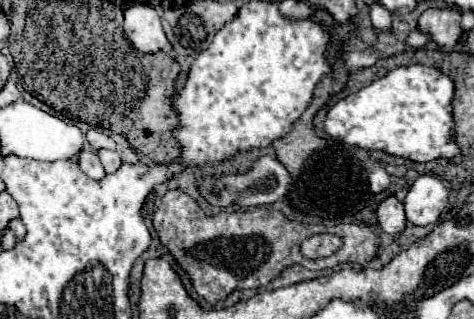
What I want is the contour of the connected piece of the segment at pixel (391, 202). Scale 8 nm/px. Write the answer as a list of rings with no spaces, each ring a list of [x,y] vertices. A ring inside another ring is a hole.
[[[387,196],[377,206],[377,218],[385,232],[399,234],[405,228],[405,210],[403,204],[395,196]]]

